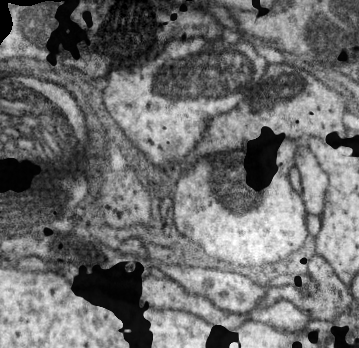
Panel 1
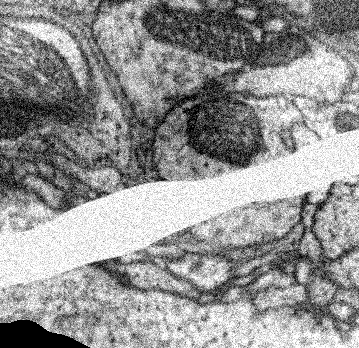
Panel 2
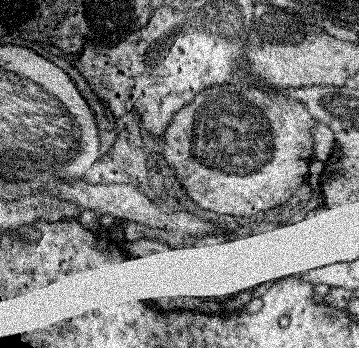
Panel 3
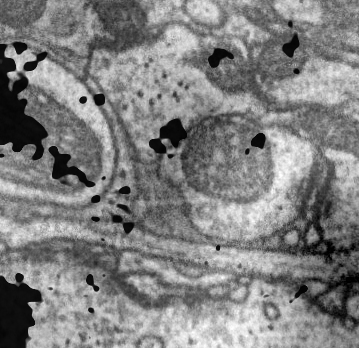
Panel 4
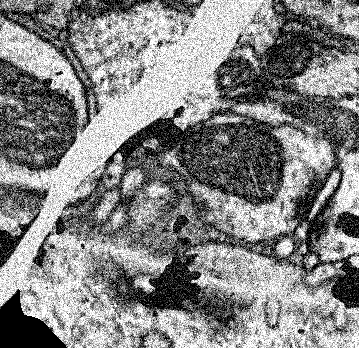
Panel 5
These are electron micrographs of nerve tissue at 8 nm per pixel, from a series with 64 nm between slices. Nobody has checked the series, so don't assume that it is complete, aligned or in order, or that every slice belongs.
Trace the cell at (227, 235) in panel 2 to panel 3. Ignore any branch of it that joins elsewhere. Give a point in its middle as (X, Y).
(246, 157)

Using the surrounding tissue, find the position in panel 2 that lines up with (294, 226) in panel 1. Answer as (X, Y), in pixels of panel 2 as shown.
(288, 211)

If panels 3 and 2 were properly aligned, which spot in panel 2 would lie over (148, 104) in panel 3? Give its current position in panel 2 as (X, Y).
(139, 94)

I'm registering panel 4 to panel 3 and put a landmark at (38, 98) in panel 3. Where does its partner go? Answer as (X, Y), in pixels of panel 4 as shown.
(50, 114)

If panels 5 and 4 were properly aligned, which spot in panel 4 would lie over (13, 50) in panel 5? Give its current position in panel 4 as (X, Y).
(34, 75)

